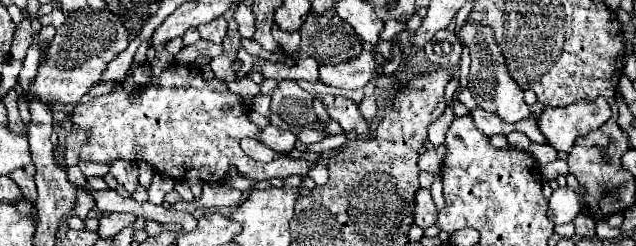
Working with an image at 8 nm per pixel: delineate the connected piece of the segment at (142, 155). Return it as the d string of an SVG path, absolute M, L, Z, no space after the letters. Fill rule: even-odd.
M172 63L156 83L148 83L144 93L136 95L134 101L130 101L132 93L126 93L122 87L116 87L116 91L108 95L100 95L88 103L78 103L72 113L74 129L88 129L92 131L90 141L82 147L80 159L96 161L96 163L108 163L114 159L124 161L146 161L150 163L158 173L164 173L174 179L198 179L198 181L222 181L228 169L238 169L244 177L264 181L272 177L290 177L290 175L306 175L310 169L310 161L296 161L296 159L276 159L274 163L256 163L254 159L246 157L240 149L242 137L256 137L260 129L248 119L246 107L238 103L238 95L230 93L226 83L222 79L204 79L200 73L192 73L188 65ZM224 105L232 105L228 113L222 111Z

